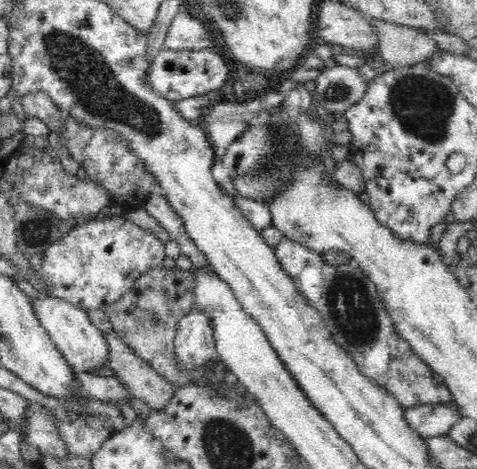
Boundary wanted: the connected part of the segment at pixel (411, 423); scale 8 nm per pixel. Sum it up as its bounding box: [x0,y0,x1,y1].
[403,402,460,438]

